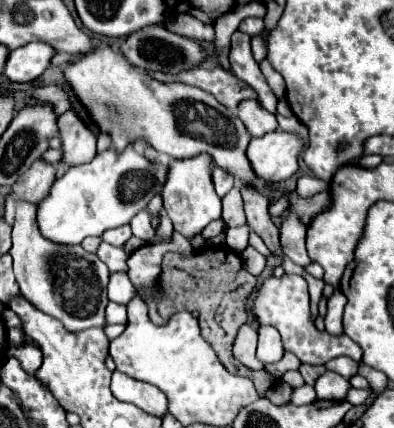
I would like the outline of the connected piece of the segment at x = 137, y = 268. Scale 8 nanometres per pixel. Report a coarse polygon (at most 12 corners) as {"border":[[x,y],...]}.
{"border":[[174,232],[170,242],[144,244],[128,257],[138,293],[154,291],[167,252],[192,253]]}

